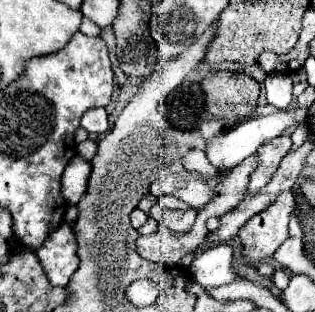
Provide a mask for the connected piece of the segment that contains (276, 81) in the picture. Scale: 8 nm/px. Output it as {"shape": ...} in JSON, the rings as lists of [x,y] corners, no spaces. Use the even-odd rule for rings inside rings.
{"shape":[[[273,73],[265,79],[265,91],[267,91],[267,101],[277,107],[283,109],[283,97],[289,97],[289,85],[293,85],[289,75],[281,75],[281,73]]]}

